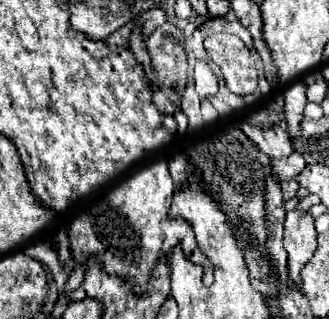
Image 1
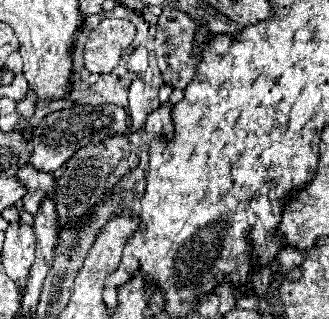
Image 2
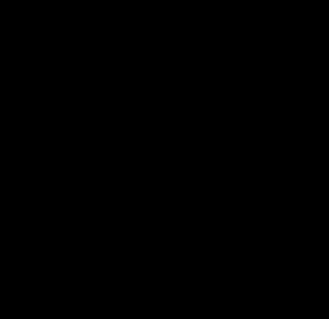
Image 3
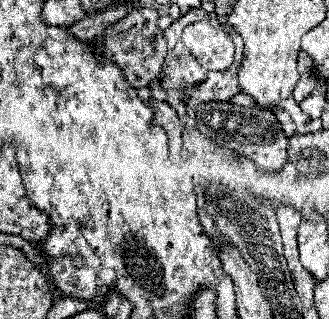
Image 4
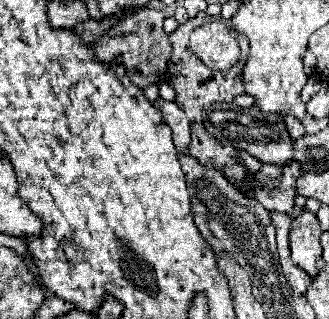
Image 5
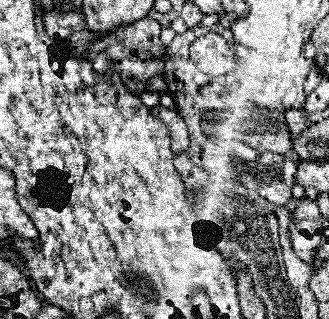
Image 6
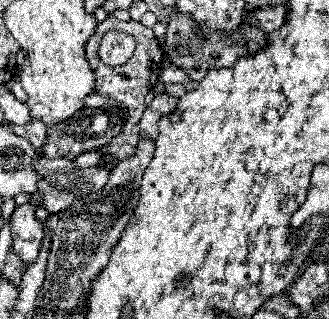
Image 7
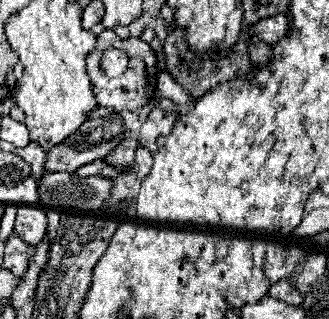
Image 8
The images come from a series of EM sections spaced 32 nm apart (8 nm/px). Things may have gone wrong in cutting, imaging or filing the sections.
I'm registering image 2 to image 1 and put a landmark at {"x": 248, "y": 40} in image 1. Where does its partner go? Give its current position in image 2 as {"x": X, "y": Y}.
{"x": 90, "y": 25}

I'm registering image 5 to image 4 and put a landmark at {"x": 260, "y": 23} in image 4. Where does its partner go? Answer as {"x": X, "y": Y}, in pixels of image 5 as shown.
{"x": 267, "y": 24}

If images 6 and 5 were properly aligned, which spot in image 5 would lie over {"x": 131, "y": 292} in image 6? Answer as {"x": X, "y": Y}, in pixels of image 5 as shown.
{"x": 132, "y": 284}

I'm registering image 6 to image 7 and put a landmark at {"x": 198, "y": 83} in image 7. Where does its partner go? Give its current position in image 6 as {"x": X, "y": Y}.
{"x": 128, "y": 91}

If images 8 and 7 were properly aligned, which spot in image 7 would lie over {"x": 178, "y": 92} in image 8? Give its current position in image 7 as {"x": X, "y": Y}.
{"x": 181, "y": 75}

